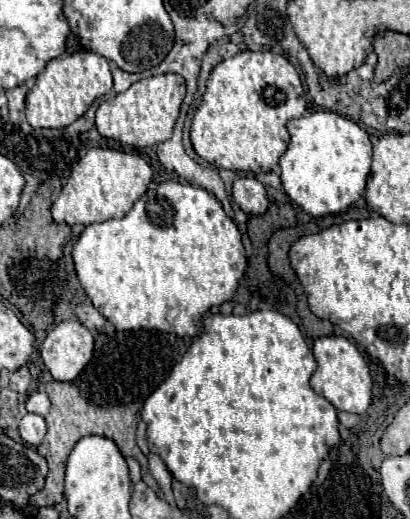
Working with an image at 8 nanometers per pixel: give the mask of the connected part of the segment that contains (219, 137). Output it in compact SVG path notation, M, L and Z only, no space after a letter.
M243 50L231 58L219 62L209 78L203 100L193 116L191 142L203 160L217 168L239 170L239 172L271 172L277 168L279 156L287 150L287 120L303 116L307 108L307 98L299 80L299 72L283 54L271 50Z

